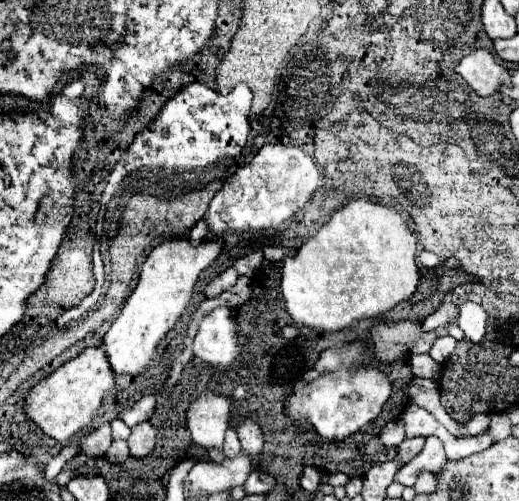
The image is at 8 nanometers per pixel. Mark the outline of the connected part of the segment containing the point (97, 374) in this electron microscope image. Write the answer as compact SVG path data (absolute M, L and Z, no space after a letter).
M86 348L80 356L68 360L28 390L24 398L24 412L46 436L58 442L68 442L92 422L102 398L110 390L114 390L114 372L106 362L106 354L102 348Z

